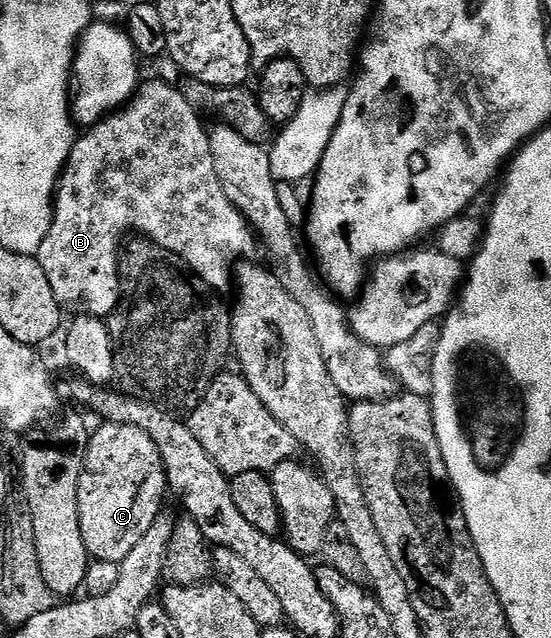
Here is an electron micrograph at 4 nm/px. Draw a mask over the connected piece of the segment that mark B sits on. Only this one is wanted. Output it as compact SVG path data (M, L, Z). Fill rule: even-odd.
M141 81L139 90L134 97L115 114L109 114L108 117L96 123L87 132L81 133L76 140L76 147L68 157L68 165L64 167L64 173L60 176L60 181L56 188L56 197L54 199L54 213L52 216L52 227L42 244L38 261L40 267L46 272L46 280L50 280L50 288L54 288L54 296L60 302L61 307L68 306L80 316L108 316L113 313L120 305L120 255L122 253L122 241L120 238L129 237L128 230L136 230L137 235L151 240L157 246L166 248L171 254L176 254L183 262L189 266L196 274L201 283L213 286L216 290L224 290L233 285L234 267L241 260L247 259L255 252L258 247L258 235L255 230L249 226L244 214L232 203L226 196L222 184L218 180L218 172L214 172L214 156L212 155L212 143L210 141L209 131L204 130L200 123L201 115L186 100L183 89L171 86L168 82L148 82Z

